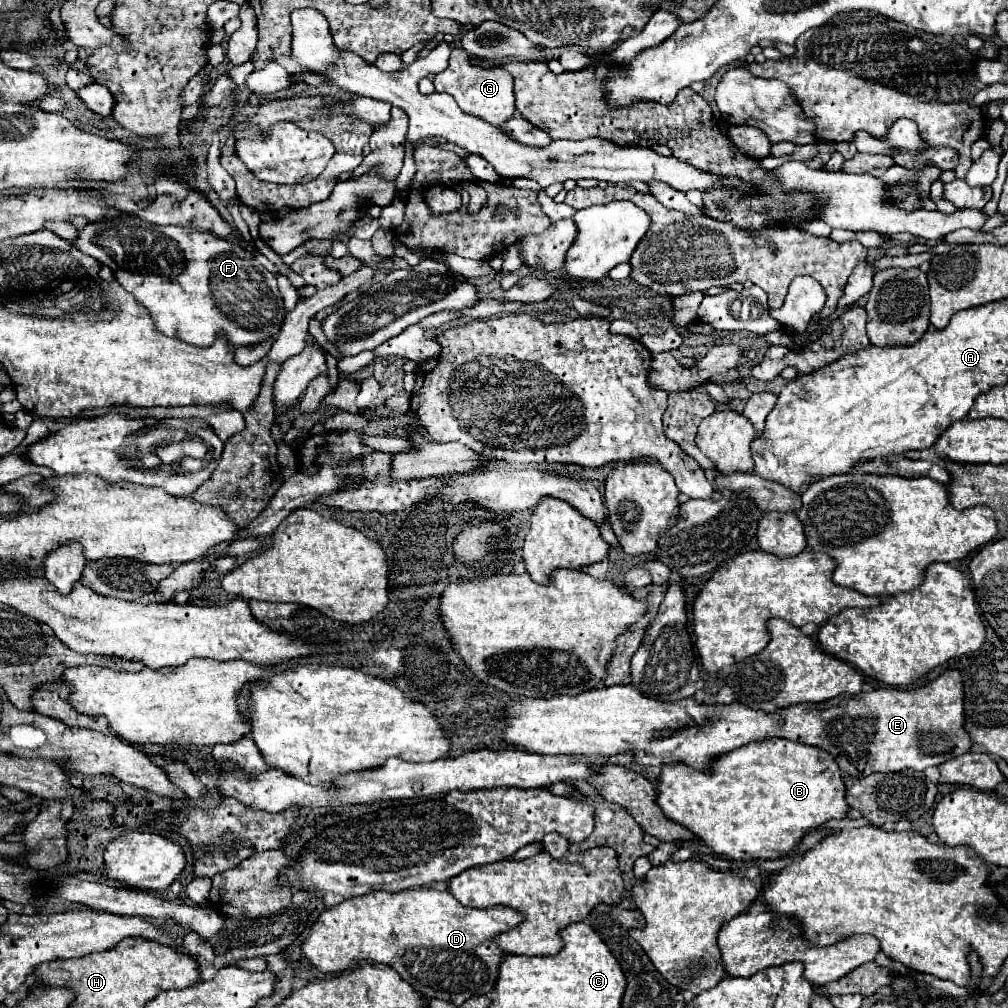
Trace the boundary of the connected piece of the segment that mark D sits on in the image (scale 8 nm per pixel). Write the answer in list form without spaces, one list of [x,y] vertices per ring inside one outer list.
[[[430,886],[420,890],[400,890],[400,894],[388,894],[376,890],[376,894],[364,894],[364,898],[344,900],[332,908],[326,908],[312,924],[310,936],[302,942],[302,952],[312,966],[320,972],[342,972],[354,968],[354,962],[380,962],[394,968],[414,990],[420,990],[426,998],[442,998],[456,1006],[472,996],[488,994],[494,990],[498,978],[498,964],[504,952],[492,942],[500,932],[506,932],[522,922],[522,914],[508,906],[490,908],[466,908],[450,892],[438,892]]]

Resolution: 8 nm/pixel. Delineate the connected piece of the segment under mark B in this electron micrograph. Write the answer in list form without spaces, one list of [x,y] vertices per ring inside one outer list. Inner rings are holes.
[[[768,738],[766,742],[750,742],[748,746],[740,746],[740,750],[732,750],[732,754],[724,754],[724,758],[716,758],[716,766],[712,766],[708,774],[692,770],[692,766],[684,766],[684,762],[662,766],[656,780],[656,802],[668,820],[694,832],[716,854],[726,854],[726,858],[732,860],[770,860],[788,856],[800,842],[804,830],[846,816],[850,808],[844,800],[846,786],[840,774],[832,754],[824,754],[824,750],[792,740]]]

